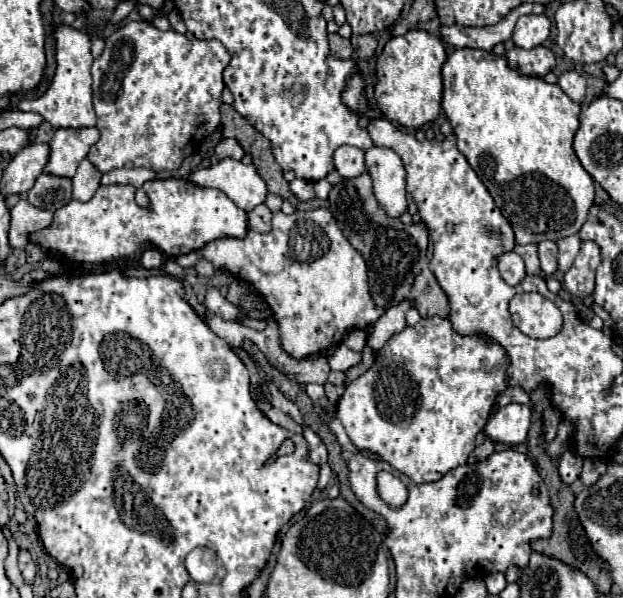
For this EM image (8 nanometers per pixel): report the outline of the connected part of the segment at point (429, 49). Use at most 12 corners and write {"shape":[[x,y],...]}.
{"shape":[[392,37],[376,61],[378,109],[418,129],[442,111],[442,39]]}

